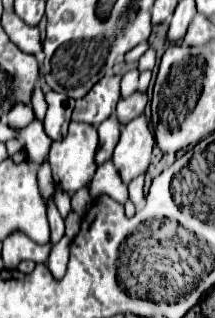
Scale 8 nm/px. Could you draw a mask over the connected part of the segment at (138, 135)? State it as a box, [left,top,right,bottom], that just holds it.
[112,115,156,183]

